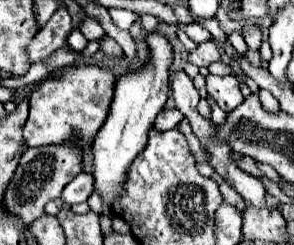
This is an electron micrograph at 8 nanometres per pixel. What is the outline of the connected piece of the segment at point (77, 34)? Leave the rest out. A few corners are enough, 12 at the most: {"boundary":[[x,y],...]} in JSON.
{"boundary":[[79,29],[69,35],[69,47],[73,51],[83,51],[87,39]]}

